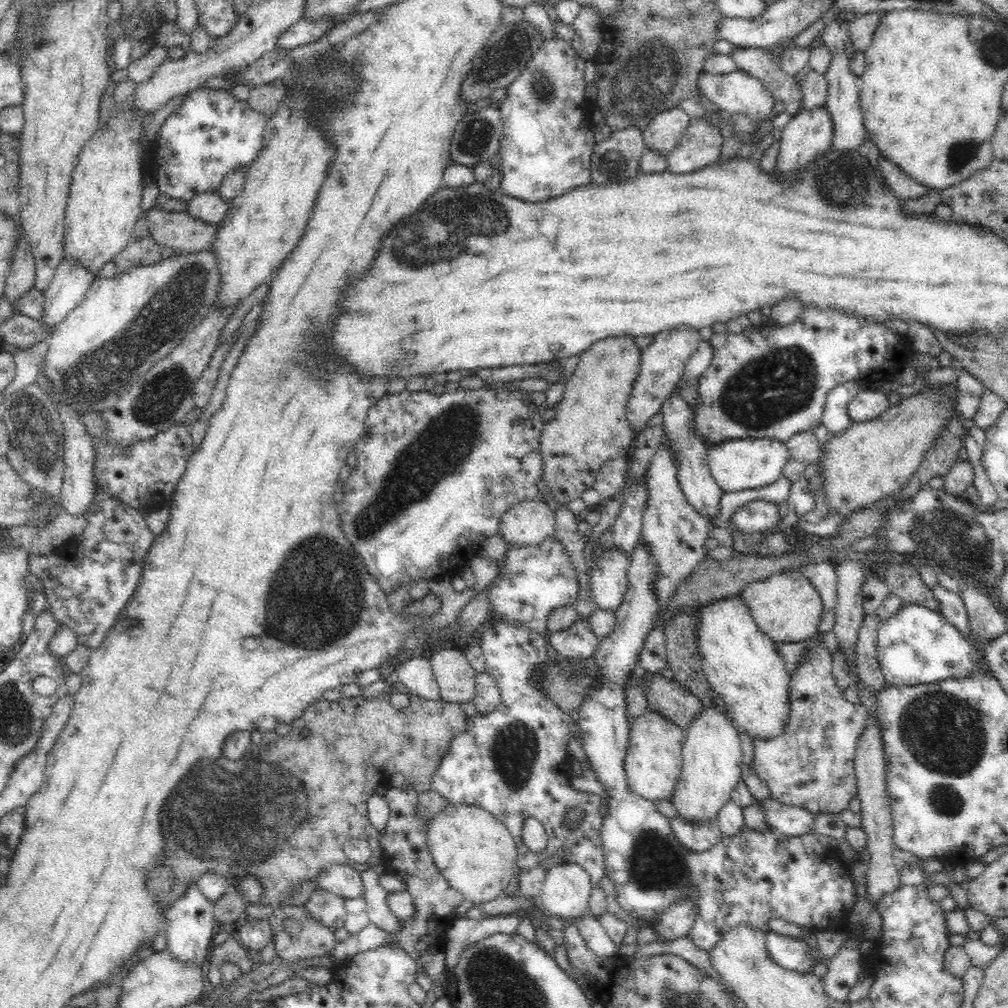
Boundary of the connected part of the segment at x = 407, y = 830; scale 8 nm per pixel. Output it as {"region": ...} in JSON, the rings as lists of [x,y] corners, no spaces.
{"region":[[[406,786],[404,790],[390,788],[386,791],[384,798],[388,801],[390,818],[386,822],[386,832],[379,834],[382,846],[382,861],[386,872],[390,875],[404,879],[408,885],[408,893],[414,897],[414,918],[402,921],[400,933],[386,933],[380,930],[374,923],[370,922],[358,932],[348,934],[348,938],[342,942],[336,942],[334,950],[329,953],[332,961],[343,962],[347,958],[353,958],[356,954],[374,950],[384,944],[395,944],[402,948],[407,954],[415,958],[418,966],[425,966],[427,974],[431,980],[439,980],[444,991],[448,988],[448,980],[445,964],[445,952],[440,952],[440,944],[446,942],[442,930],[448,930],[455,920],[451,912],[465,898],[450,885],[441,872],[434,866],[428,847],[426,846],[427,824],[426,820],[418,820],[415,815],[418,792],[411,786]]]}

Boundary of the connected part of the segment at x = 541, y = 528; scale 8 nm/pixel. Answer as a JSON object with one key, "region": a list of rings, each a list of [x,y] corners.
{"region":[[[525,501],[512,507],[500,518],[498,535],[510,546],[536,546],[554,535],[555,514],[546,502]]]}

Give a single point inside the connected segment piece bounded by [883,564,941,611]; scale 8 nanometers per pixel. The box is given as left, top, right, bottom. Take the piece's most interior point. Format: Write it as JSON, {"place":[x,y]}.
{"place":[902,580]}

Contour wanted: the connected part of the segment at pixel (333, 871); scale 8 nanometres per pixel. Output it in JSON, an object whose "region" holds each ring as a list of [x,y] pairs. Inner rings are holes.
{"region":[[[330,864],[315,879],[318,888],[338,895],[344,900],[363,898],[364,885],[359,873],[352,864]]]}

